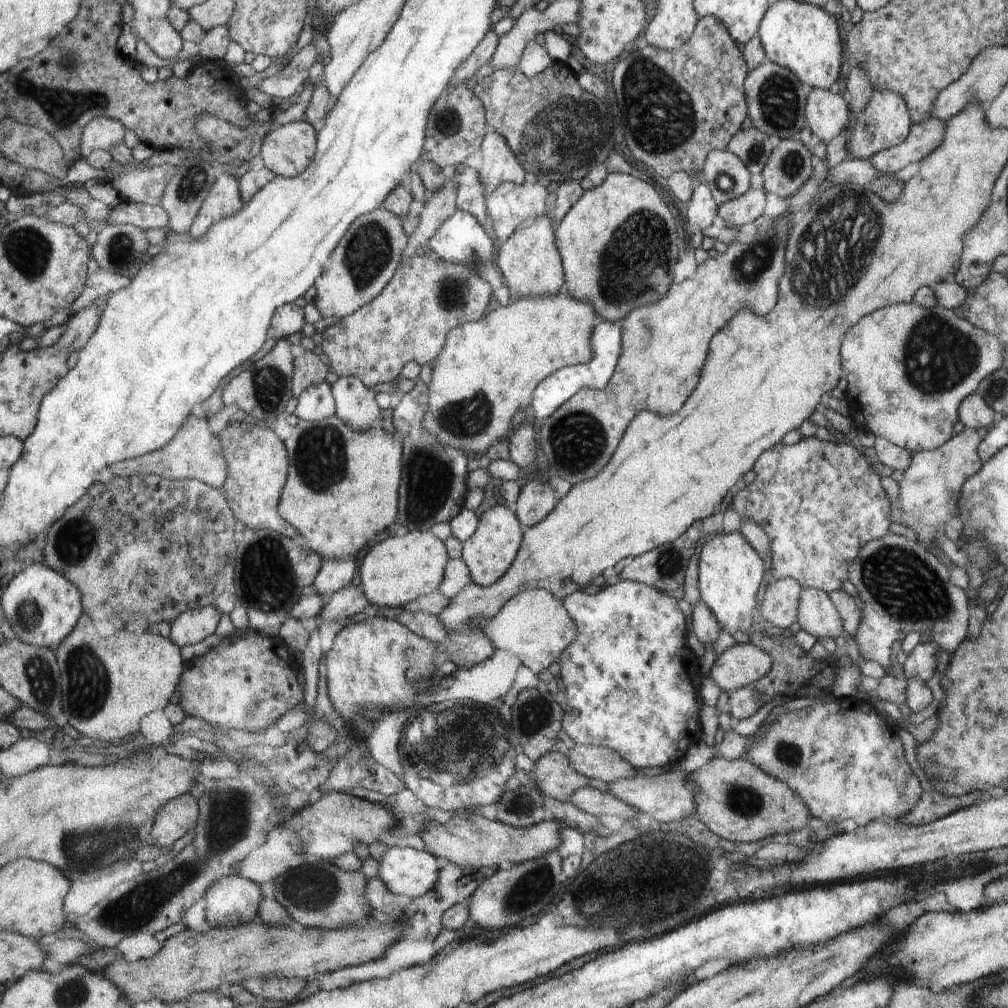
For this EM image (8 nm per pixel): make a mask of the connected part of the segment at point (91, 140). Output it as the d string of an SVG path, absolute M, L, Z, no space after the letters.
M94 117L84 128L80 154L87 156L97 150L109 151L123 142L124 125L116 119Z

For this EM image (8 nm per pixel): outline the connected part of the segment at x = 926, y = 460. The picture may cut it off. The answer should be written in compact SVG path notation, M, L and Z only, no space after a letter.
M964 427L960 434L953 435L936 450L916 451L910 466L899 483L899 503L905 512L900 524L906 524L918 534L919 543L937 546L936 532L944 532L948 520L957 516L958 501L963 484L981 468L983 463L977 448L989 431Z

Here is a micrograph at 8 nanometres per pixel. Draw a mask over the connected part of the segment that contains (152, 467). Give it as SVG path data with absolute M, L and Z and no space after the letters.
M204 413L189 416L182 425L174 439L162 447L134 460L127 460L110 465L110 470L116 477L129 477L130 475L160 475L169 479L196 479L210 484L214 488L224 488L229 478L229 464L223 455L223 446L218 437L214 436L208 426Z

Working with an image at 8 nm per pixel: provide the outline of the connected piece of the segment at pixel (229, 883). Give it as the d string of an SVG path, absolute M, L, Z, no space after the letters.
M232 875L217 880L205 896L206 918L210 927L240 927L259 916L263 894L254 881Z

